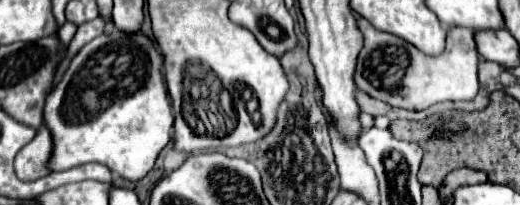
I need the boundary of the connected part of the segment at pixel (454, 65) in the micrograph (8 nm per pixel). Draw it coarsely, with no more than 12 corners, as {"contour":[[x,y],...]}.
{"contour":[[363,17],[355,85],[415,111],[477,95],[473,31],[423,55]]}

